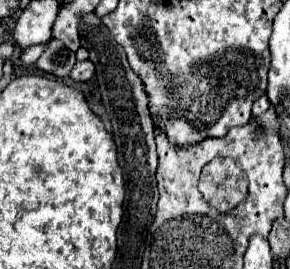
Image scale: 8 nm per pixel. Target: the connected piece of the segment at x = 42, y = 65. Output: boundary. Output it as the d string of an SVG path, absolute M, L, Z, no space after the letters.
M57 39L49 41L49 47L35 63L37 69L51 73L51 75L57 75L57 77L67 77L71 73L73 65L75 65L75 53L65 49L65 45Z

